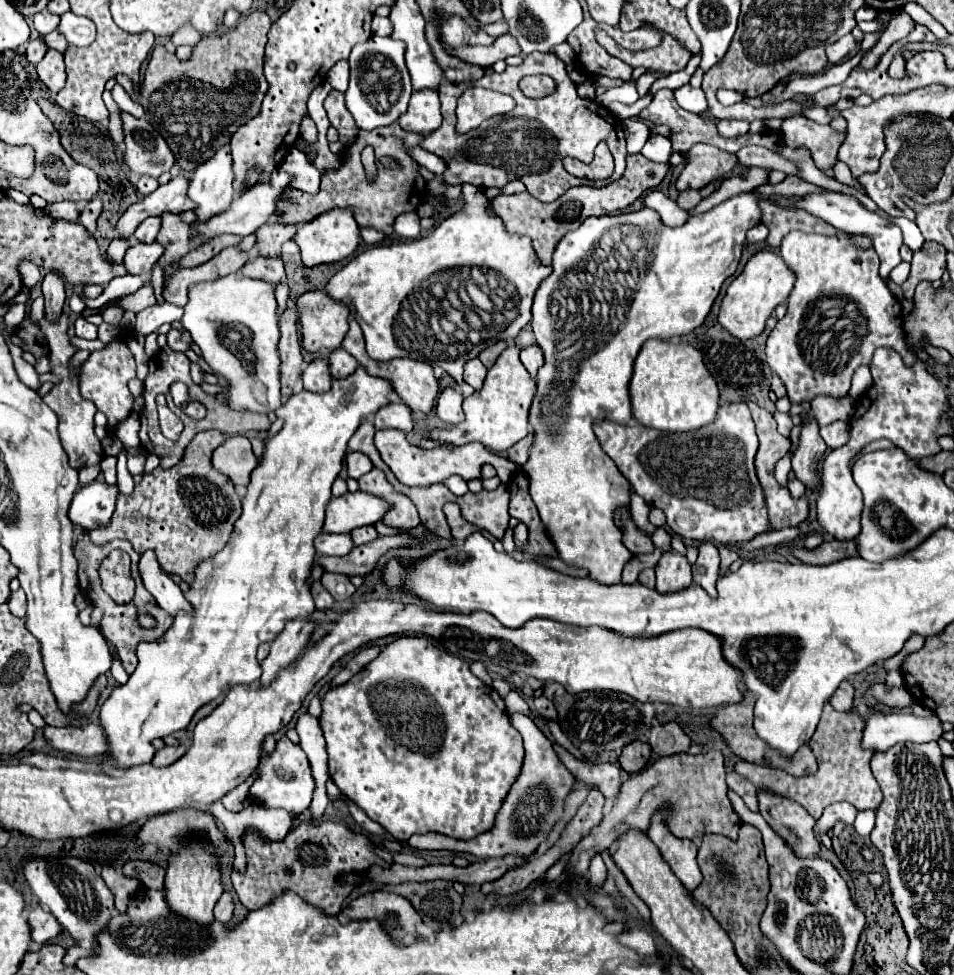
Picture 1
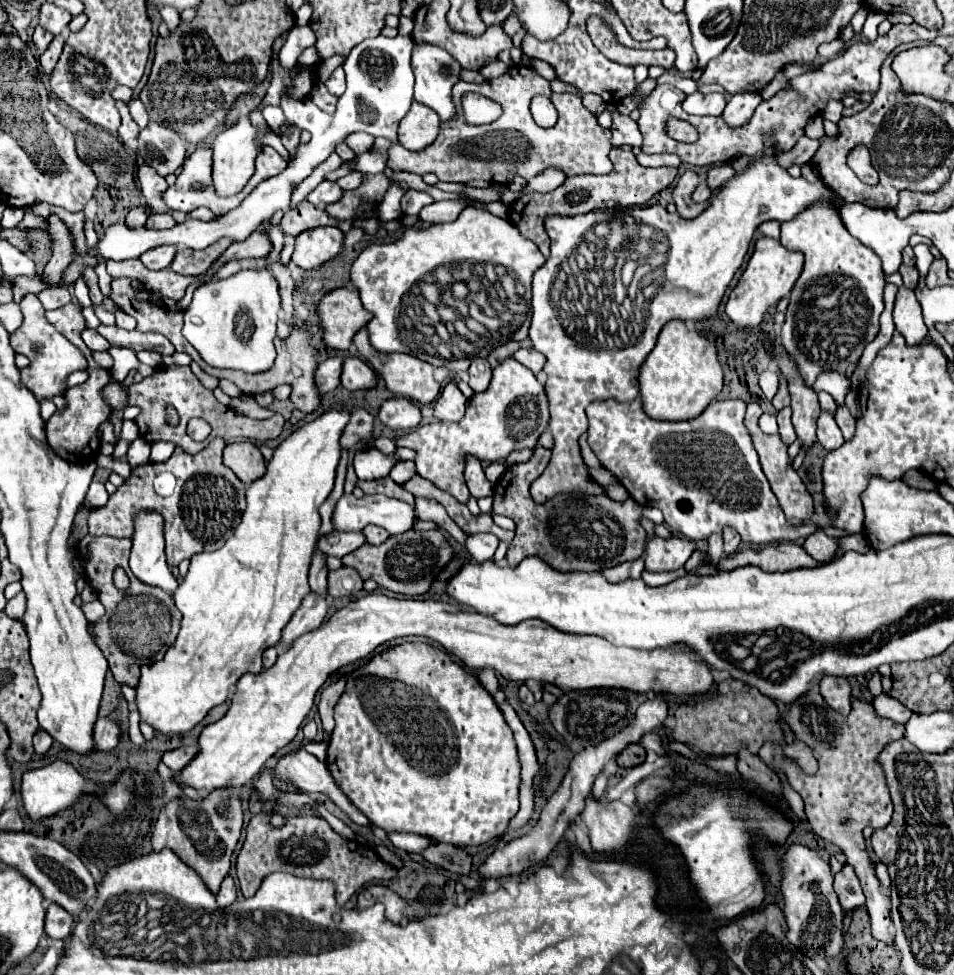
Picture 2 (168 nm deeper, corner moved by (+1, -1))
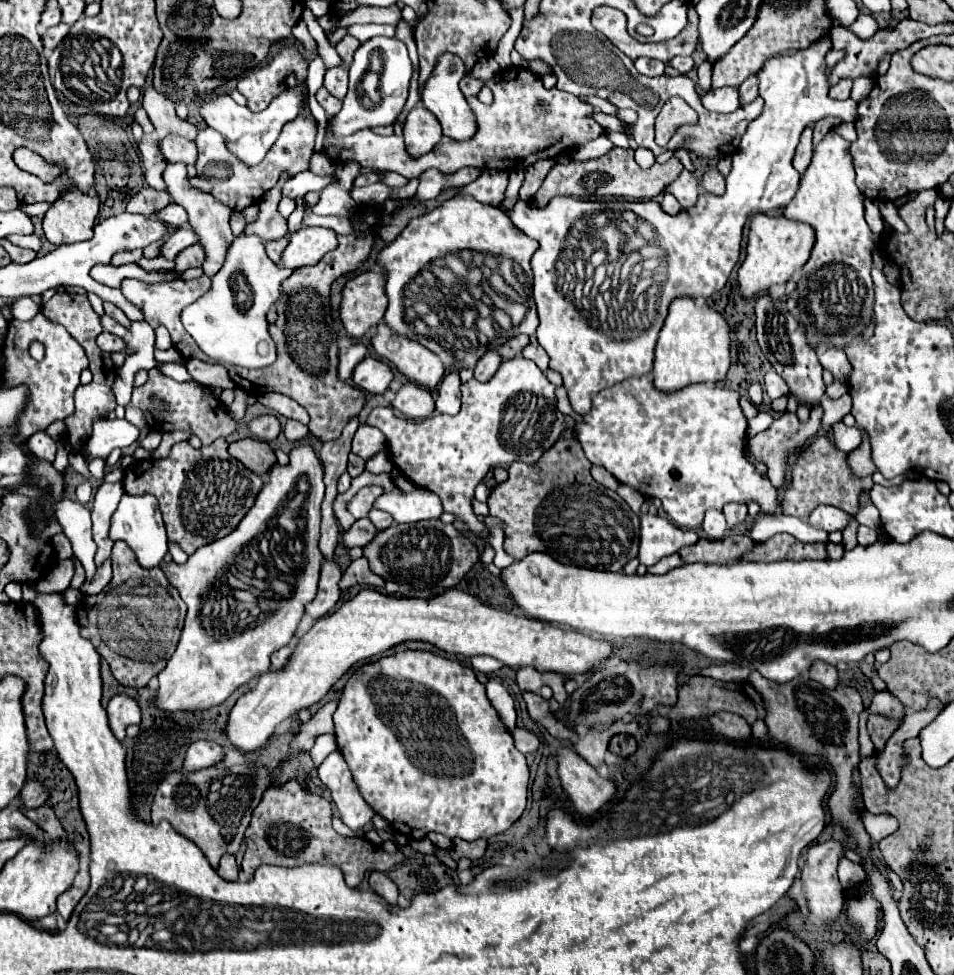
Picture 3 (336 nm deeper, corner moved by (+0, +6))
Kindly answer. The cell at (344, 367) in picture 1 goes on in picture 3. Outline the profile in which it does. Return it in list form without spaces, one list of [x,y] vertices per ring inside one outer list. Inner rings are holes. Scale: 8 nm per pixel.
[[[365,357],[353,371],[353,383],[369,393],[385,393],[389,389],[389,383],[393,381],[393,371],[387,363]]]

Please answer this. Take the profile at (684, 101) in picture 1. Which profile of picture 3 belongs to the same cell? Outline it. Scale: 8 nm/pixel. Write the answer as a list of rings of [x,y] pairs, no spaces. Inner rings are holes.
[[[721,87],[711,89],[703,95],[703,107],[717,113],[731,113],[741,105],[739,101],[739,89],[737,87]]]

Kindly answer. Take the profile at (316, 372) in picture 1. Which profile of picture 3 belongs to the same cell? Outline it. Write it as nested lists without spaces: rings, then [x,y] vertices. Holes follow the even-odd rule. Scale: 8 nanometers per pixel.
[[[355,343],[349,349],[341,349],[339,351],[339,377],[343,381],[351,379],[353,369],[359,365],[359,361],[363,361],[367,355],[367,347],[363,343]]]

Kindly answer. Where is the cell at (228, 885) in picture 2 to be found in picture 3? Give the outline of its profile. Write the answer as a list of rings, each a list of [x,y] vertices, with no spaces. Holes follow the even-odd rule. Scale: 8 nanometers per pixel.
[[[225,853],[219,861],[219,867],[217,867],[217,873],[227,879],[227,881],[237,881],[237,863],[235,863],[235,855],[231,853]]]

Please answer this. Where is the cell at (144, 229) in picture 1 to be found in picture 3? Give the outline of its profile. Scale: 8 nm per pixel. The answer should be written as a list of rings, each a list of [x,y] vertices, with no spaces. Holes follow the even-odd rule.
[[[169,203],[165,209],[157,213],[157,217],[161,221],[167,221],[167,225],[171,227],[181,227],[183,223],[187,223],[187,211],[177,203]]]

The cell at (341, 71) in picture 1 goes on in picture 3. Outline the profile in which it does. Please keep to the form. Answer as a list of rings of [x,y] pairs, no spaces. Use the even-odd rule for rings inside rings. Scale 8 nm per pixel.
[[[333,67],[325,73],[325,89],[337,97],[337,99],[343,99],[347,95],[347,85],[349,85],[349,75],[347,75],[347,69],[343,67]]]

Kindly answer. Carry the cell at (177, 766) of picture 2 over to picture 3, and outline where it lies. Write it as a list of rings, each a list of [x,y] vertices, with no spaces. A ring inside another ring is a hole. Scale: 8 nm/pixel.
[[[195,741],[187,749],[185,757],[185,769],[187,771],[197,771],[205,767],[219,765],[225,759],[225,749],[213,741]]]

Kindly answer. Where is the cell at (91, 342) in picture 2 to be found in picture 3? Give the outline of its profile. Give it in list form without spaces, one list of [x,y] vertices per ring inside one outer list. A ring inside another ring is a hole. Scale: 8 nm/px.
[[[101,333],[97,337],[97,345],[103,351],[107,351],[107,353],[117,353],[117,351],[123,351],[125,349],[125,341],[119,339],[119,337],[115,337],[115,335],[111,335],[111,333]]]

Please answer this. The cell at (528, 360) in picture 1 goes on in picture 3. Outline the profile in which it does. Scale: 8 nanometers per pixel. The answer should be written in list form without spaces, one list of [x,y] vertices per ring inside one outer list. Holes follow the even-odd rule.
[[[531,343],[523,349],[523,357],[525,359],[531,359],[541,371],[547,371],[547,363],[549,363],[549,357],[547,353],[543,351],[543,347],[539,343]]]

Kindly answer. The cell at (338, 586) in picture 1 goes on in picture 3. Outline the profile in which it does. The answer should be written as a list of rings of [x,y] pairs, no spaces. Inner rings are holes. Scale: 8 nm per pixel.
[[[361,557],[361,559],[355,559],[349,565],[349,569],[343,573],[341,583],[339,583],[341,589],[349,589],[353,585],[371,585],[371,587],[381,589],[385,585],[385,579],[381,579],[379,575],[375,575],[369,569],[369,561],[365,557]]]

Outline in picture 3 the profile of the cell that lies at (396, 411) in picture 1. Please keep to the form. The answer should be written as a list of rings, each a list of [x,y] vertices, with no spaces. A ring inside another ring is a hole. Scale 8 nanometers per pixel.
[[[407,383],[397,391],[393,409],[409,419],[425,419],[435,413],[435,399],[429,389],[423,389],[415,383]]]

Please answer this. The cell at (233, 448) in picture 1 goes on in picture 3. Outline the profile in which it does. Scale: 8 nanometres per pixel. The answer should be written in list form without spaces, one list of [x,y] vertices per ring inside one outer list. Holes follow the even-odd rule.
[[[259,439],[235,441],[229,445],[229,453],[237,461],[241,461],[247,469],[251,469],[259,475],[267,475],[269,469],[277,463],[273,449],[265,441],[259,441]]]

